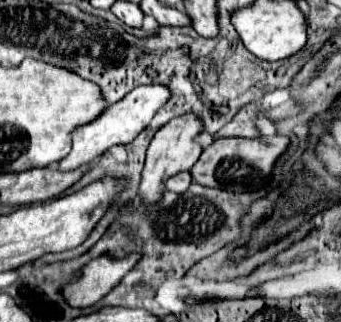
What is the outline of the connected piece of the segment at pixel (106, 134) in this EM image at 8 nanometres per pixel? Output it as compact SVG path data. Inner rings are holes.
M160 84L138 86L132 92L128 92L120 102L106 106L106 110L102 110L102 114L98 118L94 118L94 122L88 122L88 126L78 126L70 132L72 150L66 158L62 158L58 162L56 170L74 170L78 166L86 166L86 164L98 160L108 148L112 148L116 144L130 144L148 126L148 122L152 120L156 110L164 106L168 96L170 96L170 92Z

